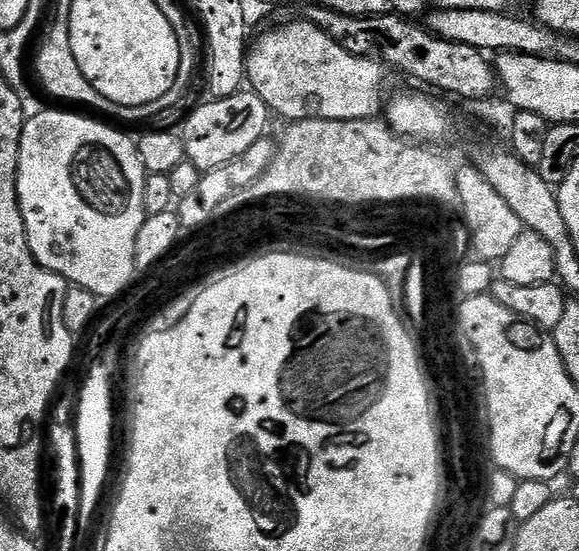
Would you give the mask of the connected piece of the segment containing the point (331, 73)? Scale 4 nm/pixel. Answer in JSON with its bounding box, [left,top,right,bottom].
[246,20,385,123]

